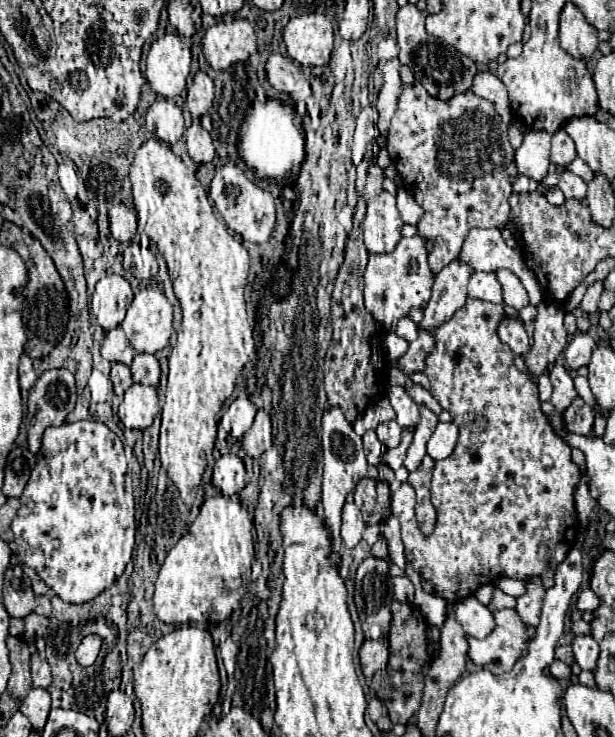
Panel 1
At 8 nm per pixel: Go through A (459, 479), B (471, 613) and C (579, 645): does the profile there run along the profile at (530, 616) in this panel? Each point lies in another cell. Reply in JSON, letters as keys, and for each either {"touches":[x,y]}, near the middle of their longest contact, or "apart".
{"A":{"touches":[539,577]},"B":"apart","C":"apart"}

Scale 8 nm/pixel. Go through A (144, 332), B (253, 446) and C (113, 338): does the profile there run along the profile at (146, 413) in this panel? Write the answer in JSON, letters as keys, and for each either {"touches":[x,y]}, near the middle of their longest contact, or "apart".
{"A":"apart","B":"apart","C":"apart"}

